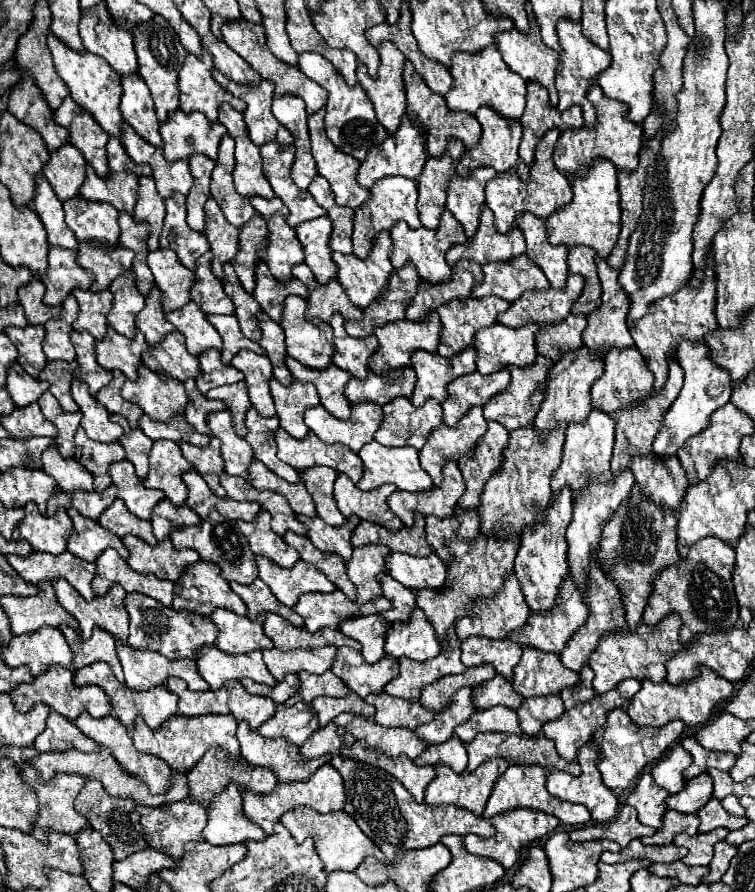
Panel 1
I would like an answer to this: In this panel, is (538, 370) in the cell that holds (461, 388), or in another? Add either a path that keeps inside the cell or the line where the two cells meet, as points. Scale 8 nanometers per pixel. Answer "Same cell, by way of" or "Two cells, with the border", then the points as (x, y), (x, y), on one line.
Two cells, with the border (483, 406), (491, 398), (496, 397), (497, 394), (503, 394), (509, 388), (511, 375), (507, 368)

